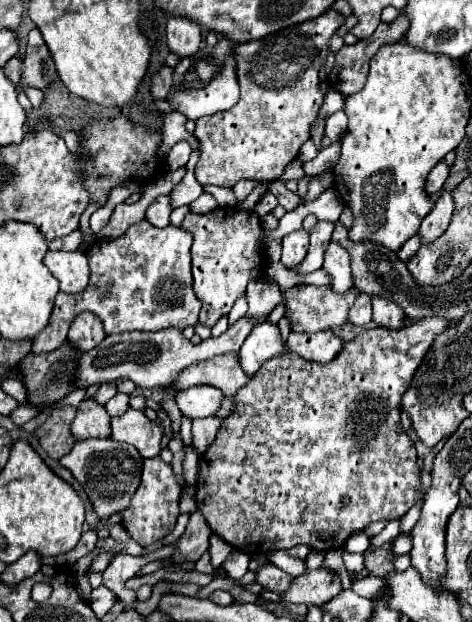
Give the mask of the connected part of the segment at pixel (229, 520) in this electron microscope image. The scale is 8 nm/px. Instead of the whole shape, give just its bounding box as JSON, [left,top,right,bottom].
[196,317,450,555]

